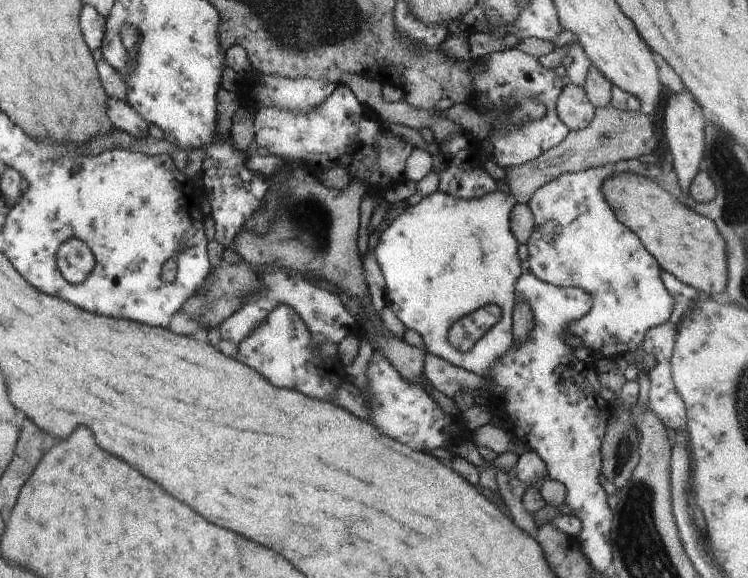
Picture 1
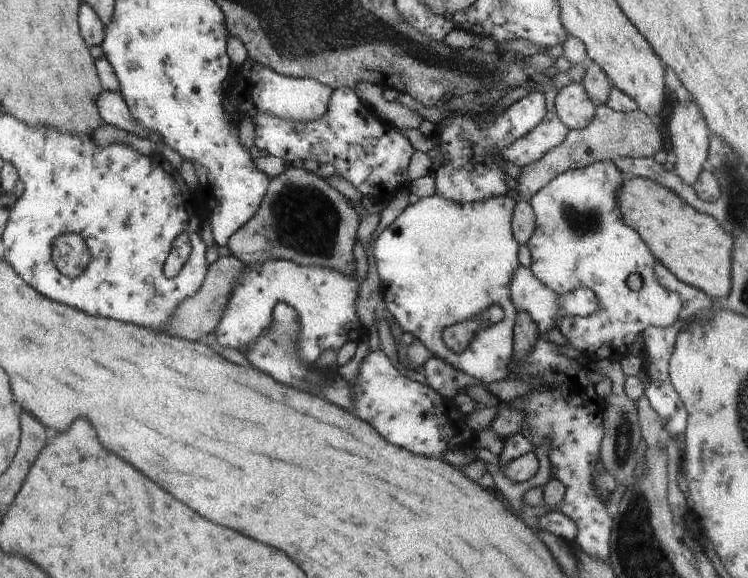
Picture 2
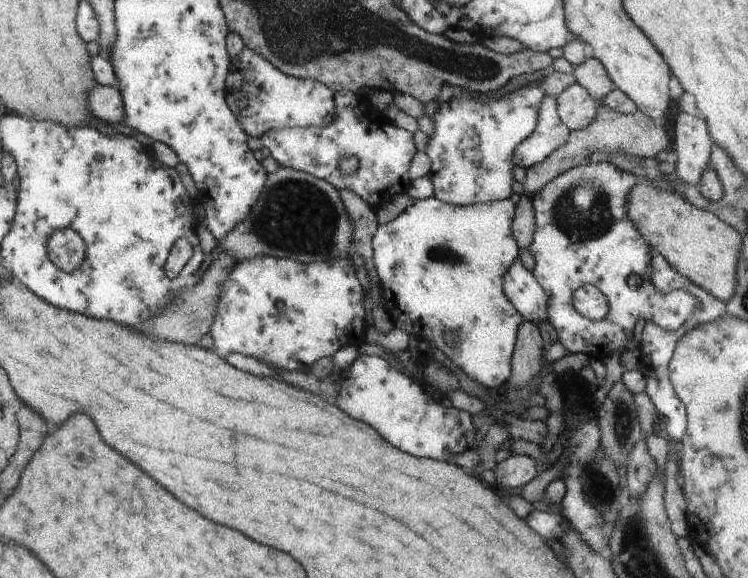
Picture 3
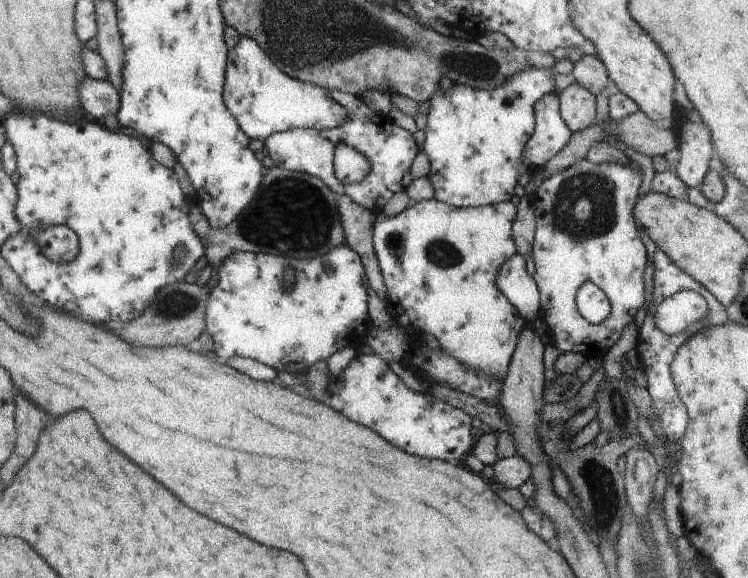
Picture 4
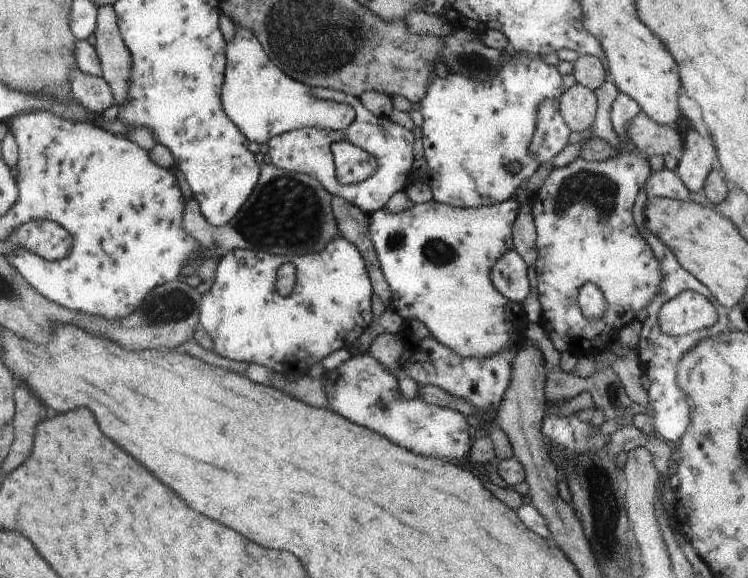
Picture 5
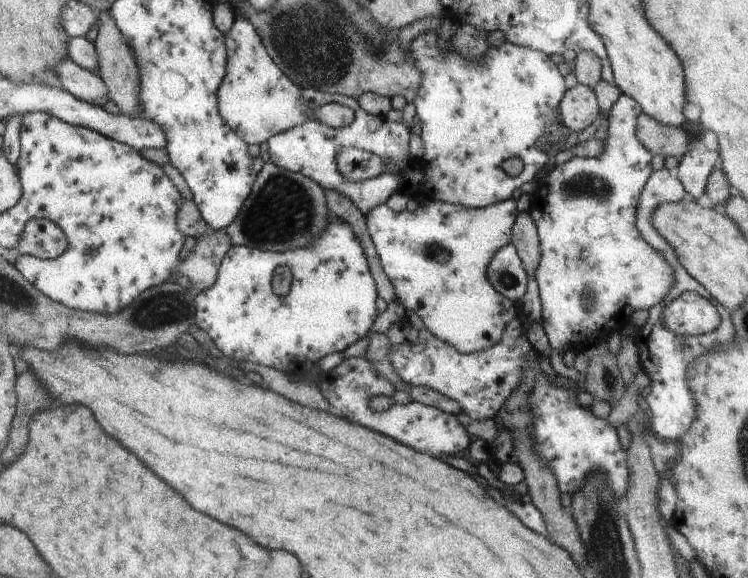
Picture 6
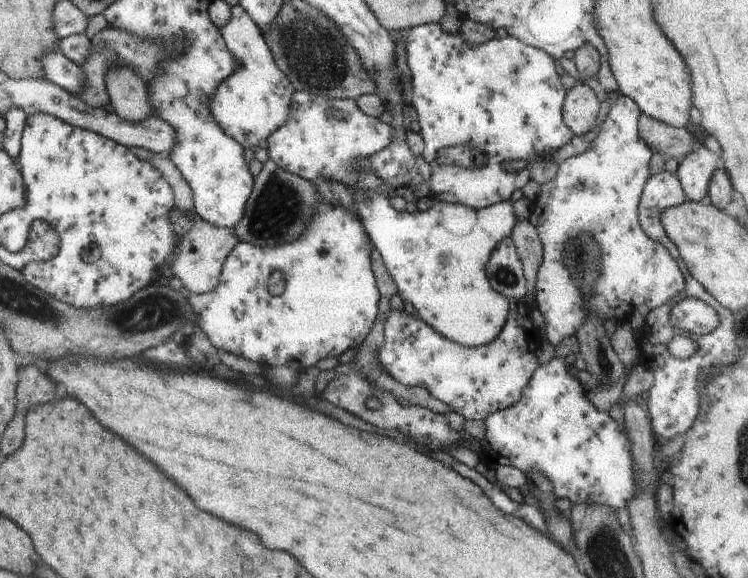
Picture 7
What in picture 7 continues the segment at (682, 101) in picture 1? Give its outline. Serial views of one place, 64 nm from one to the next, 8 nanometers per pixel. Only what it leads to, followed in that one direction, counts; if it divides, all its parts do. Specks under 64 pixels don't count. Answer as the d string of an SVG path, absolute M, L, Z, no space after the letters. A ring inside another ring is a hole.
M698 144L692 152L679 160L675 175L690 201L707 199L708 185L716 170L718 155L710 152L704 144Z

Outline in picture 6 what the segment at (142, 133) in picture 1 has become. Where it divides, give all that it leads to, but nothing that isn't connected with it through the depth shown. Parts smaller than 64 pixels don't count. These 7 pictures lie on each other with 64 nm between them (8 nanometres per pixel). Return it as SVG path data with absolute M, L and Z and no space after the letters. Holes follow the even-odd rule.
M69 58L57 65L56 70L64 90L77 99L99 107L109 100L105 82L98 74L84 70Z

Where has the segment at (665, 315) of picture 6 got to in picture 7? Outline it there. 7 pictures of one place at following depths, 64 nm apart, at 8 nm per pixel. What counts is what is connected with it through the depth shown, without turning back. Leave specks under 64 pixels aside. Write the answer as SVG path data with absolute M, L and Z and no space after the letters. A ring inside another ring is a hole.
M620 95L611 105L604 124L595 128L597 136L591 147L582 154L567 158L556 166L549 181L540 185L540 194L531 203L529 221L536 227L543 246L543 259L537 272L535 302L545 320L545 338L554 347L564 338L574 336L585 325L589 313L604 320L626 323L632 319L632 312L638 306L648 306L650 310L662 306L666 301L679 299L669 312L669 322L683 334L710 335L719 325L717 312L706 303L694 297L681 297L685 287L683 274L673 256L659 242L644 234L639 221L639 202L646 180L651 176L648 164L653 151L641 139L638 130L639 106L626 95ZM577 234L588 234L600 248L600 274L594 280L593 292L581 289L564 264L562 254L566 242Z

